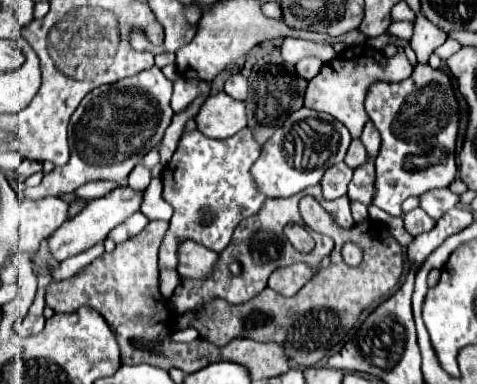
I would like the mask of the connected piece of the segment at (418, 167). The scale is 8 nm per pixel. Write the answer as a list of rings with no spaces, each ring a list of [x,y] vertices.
[[[416,64],[414,76],[402,82],[374,82],[366,94],[366,112],[382,136],[380,154],[376,158],[376,196],[374,206],[390,216],[402,216],[402,202],[410,196],[420,196],[434,188],[448,188],[458,176],[456,142],[460,128],[460,104],[452,78],[430,64]]]

